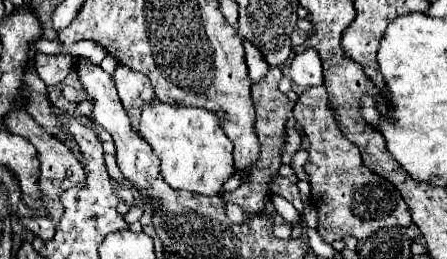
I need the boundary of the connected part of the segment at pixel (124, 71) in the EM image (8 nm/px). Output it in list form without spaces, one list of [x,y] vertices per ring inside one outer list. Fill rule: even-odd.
[[[118,65],[114,71],[114,83],[118,89],[118,97],[124,107],[142,107],[154,97],[154,89],[146,75],[130,71],[126,65]]]

